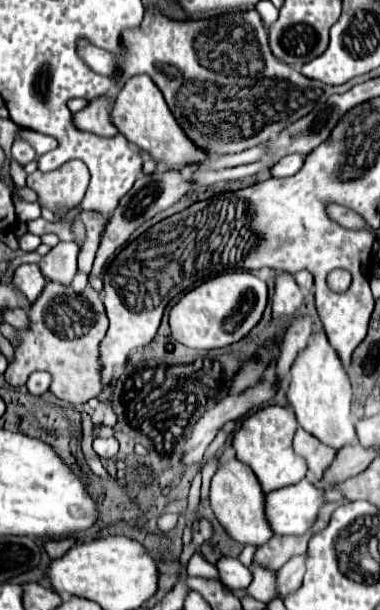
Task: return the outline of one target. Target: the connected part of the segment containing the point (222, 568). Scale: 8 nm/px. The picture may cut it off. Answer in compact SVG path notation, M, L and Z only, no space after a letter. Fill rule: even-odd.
M221 557L217 563L215 563L215 569L219 573L219 581L231 589L231 591L237 591L237 589L247 589L247 585L253 581L251 577L251 571L241 565L239 559L235 557Z

